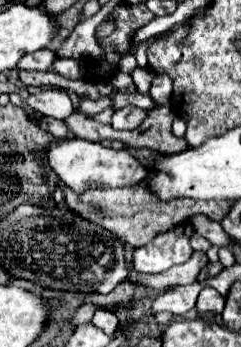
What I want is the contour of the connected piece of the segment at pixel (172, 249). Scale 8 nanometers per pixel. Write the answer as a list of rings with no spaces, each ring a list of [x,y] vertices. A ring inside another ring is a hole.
[[[175,224],[171,230],[157,234],[149,244],[133,250],[133,268],[137,272],[165,272],[175,264],[191,258],[193,248],[185,236],[185,226]]]

